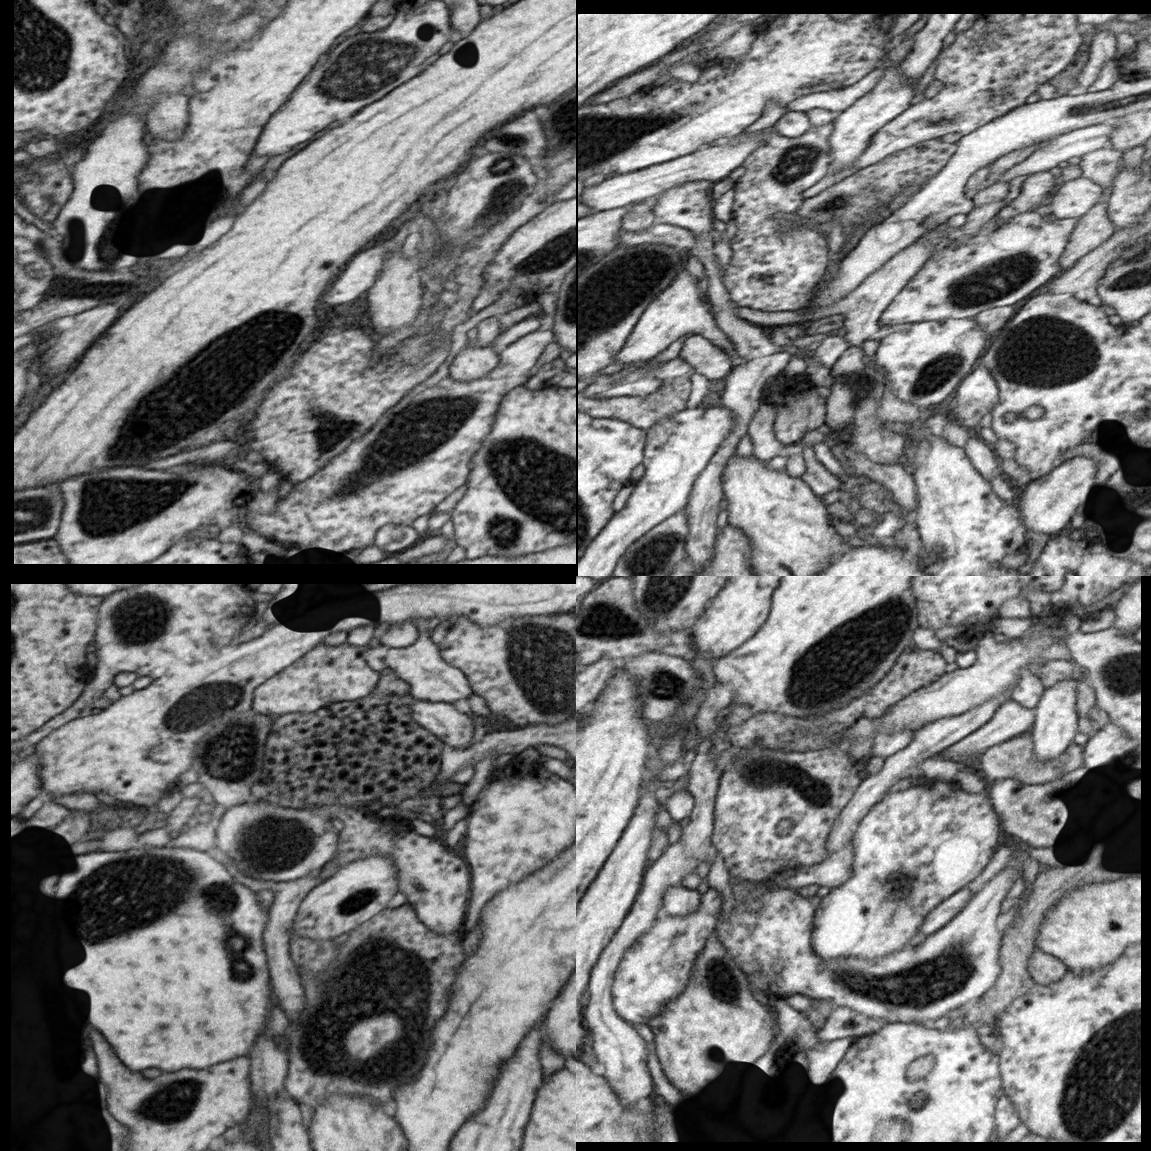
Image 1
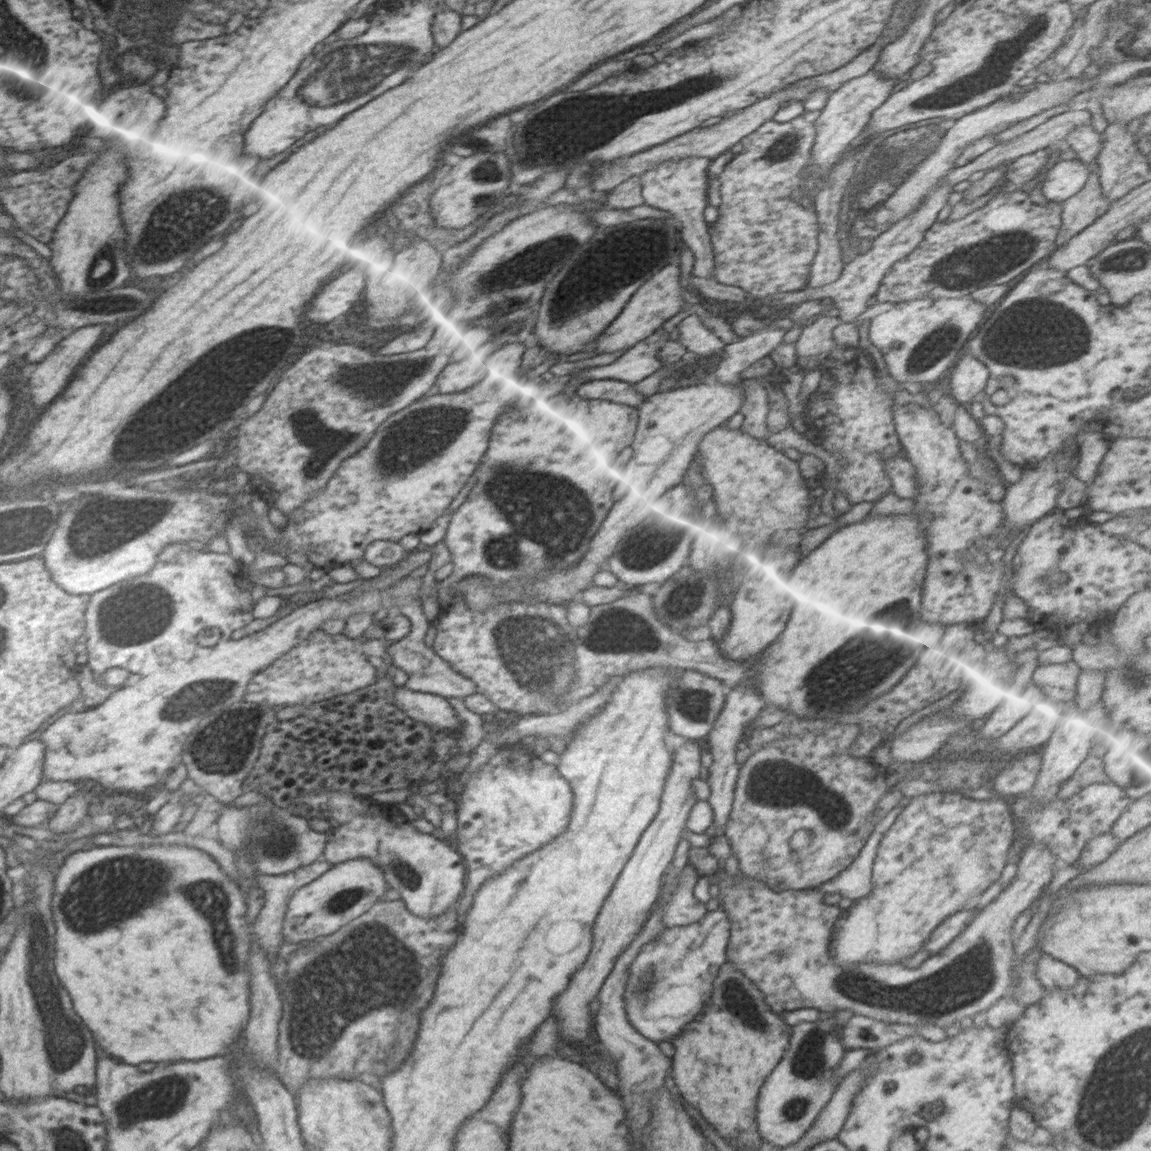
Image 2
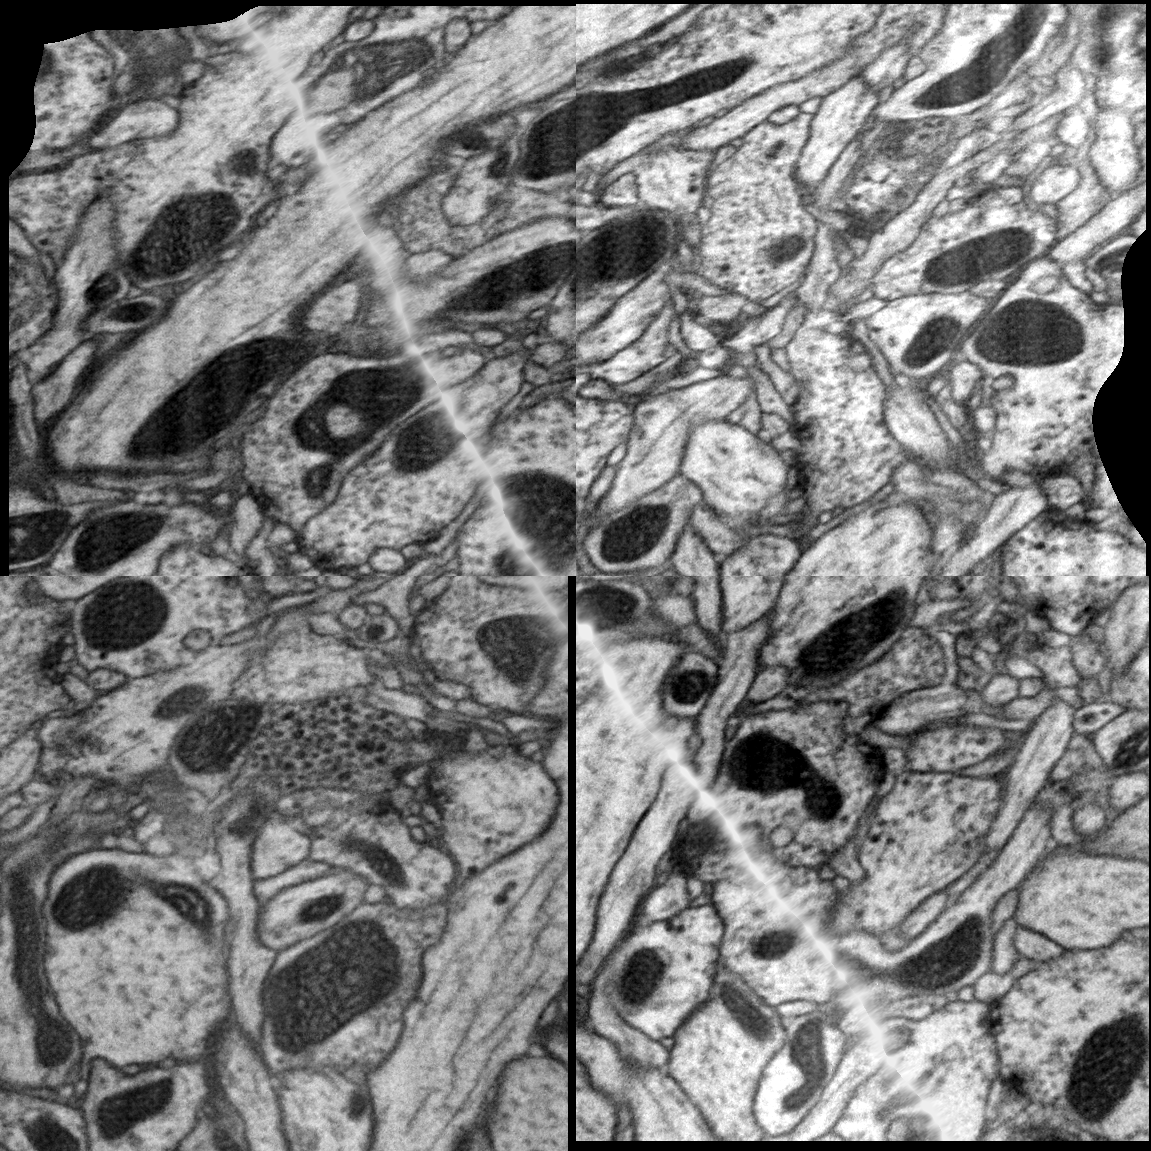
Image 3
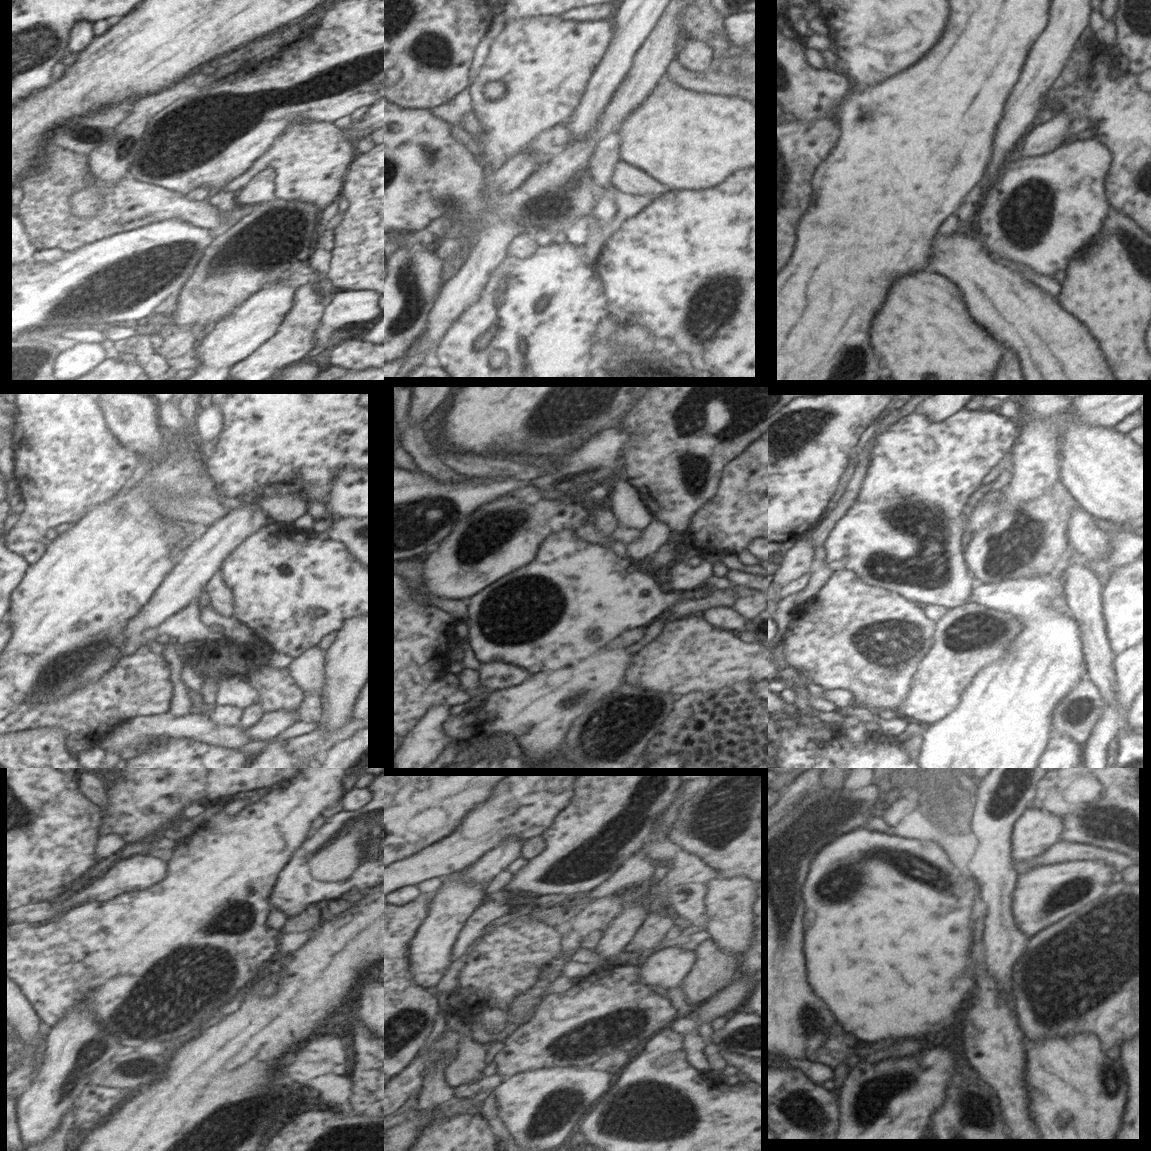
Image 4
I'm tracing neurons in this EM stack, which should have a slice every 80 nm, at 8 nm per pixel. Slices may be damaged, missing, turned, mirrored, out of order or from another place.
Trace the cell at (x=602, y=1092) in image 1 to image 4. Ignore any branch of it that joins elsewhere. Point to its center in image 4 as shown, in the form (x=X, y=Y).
(x=925, y=333)

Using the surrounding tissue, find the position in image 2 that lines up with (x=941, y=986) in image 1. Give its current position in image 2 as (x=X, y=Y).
(x=958, y=999)

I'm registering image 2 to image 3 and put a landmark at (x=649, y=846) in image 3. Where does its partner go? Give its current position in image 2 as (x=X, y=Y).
(x=653, y=854)

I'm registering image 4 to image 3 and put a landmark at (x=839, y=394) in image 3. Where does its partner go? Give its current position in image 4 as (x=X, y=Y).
(x=66, y=408)

